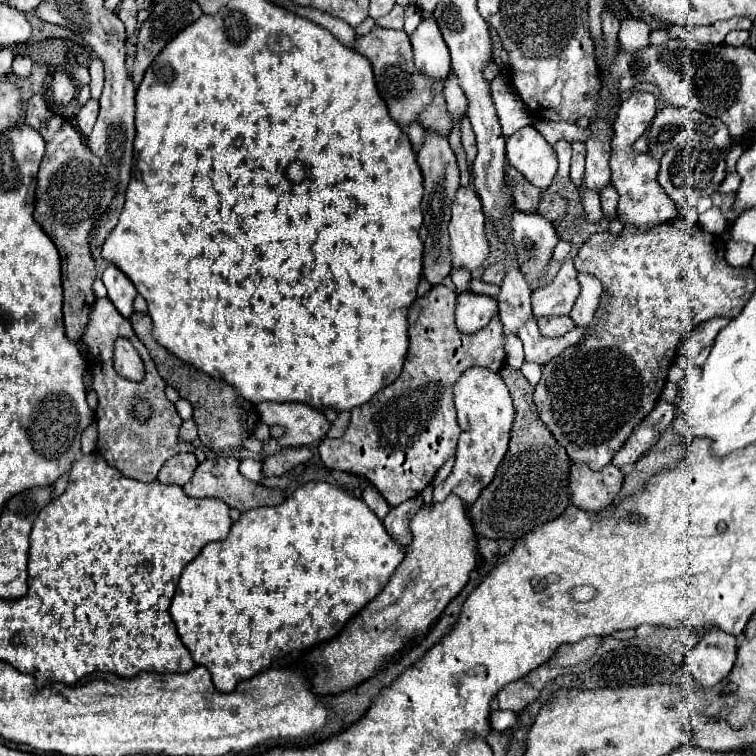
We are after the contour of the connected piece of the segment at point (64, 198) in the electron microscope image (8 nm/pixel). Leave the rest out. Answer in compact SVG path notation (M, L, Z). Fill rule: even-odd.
M33 95L33 97L27 101L25 119L27 119L27 125L31 125L35 131L39 131L39 133L41 133L41 137L45 139L45 155L43 155L43 161L41 161L41 167L39 167L39 175L37 175L37 207L35 207L35 221L43 227L43 231L53 239L53 243L55 243L55 245L57 245L57 249L59 249L61 265L63 265L63 325L65 325L65 335L67 335L67 339L69 339L69 341L73 341L73 343L77 343L77 341L81 339L83 331L85 331L85 325L87 325L87 319L89 319L89 311L91 311L91 307L93 307L93 303L95 303L95 295L93 295L91 285L93 285L93 281L95 281L97 273L95 273L93 255L91 255L89 239L87 239L87 237L89 237L89 229L93 229L95 219L97 219L99 215L103 215L103 213L109 209L111 199L113 199L113 195L115 195L115 187L109 183L109 177L105 175L105 169L103 169L103 175L101 175L101 161L99 161L91 151L89 151L89 147L85 145L85 141L83 141L83 139L81 139L81 135L77 133L77 129L75 129L69 121L65 121L61 115L53 113L53 111L49 109L49 105L47 105L47 101L45 101L45 97L43 97L43 95Z

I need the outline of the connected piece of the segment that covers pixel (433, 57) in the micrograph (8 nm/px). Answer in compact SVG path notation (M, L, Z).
M423 19L409 37L415 51L417 69L425 71L433 79L445 81L451 71L451 57L435 19Z

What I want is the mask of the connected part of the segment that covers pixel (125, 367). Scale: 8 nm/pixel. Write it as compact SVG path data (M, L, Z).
M129 339L115 341L113 361L115 361L115 371L119 375L125 375L127 379L141 379L141 375L145 375L141 357L135 353L135 347L129 343Z

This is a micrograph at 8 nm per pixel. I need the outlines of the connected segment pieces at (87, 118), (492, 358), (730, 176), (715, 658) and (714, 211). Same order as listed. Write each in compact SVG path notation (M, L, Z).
M89 99L83 105L83 109L79 111L79 115L77 115L77 127L79 127L79 131L81 131L83 137L87 137L91 133L93 125L97 121L97 113L99 113L99 101L95 101L95 99Z
M435 285L425 297L419 297L411 303L407 313L407 335L409 335L409 349L403 363L403 371L399 377L381 389L369 403L363 407L351 409L349 427L343 437L339 439L323 439L319 445L321 461L329 469L353 473L365 477L373 483L379 493L385 497L389 507L397 507L407 499L417 497L435 477L439 467L455 455L457 441L461 429L457 427L457 411L453 403L453 385L455 381L475 365L489 367L491 371L499 371L505 365L505 339L499 317L493 317L491 323L477 331L475 335L459 333L455 325L455 307L457 294L445 285Z
M727 173L717 191L719 193L735 193L737 187L739 187L739 175L737 173Z
M705 627L701 639L689 649L685 665L701 687L713 687L725 679L735 663L737 639L717 627Z
M711 207L709 211L699 215L699 225L705 227L705 231L709 231L713 235L721 235L721 231L727 225L727 219L723 217L723 213L717 207Z

